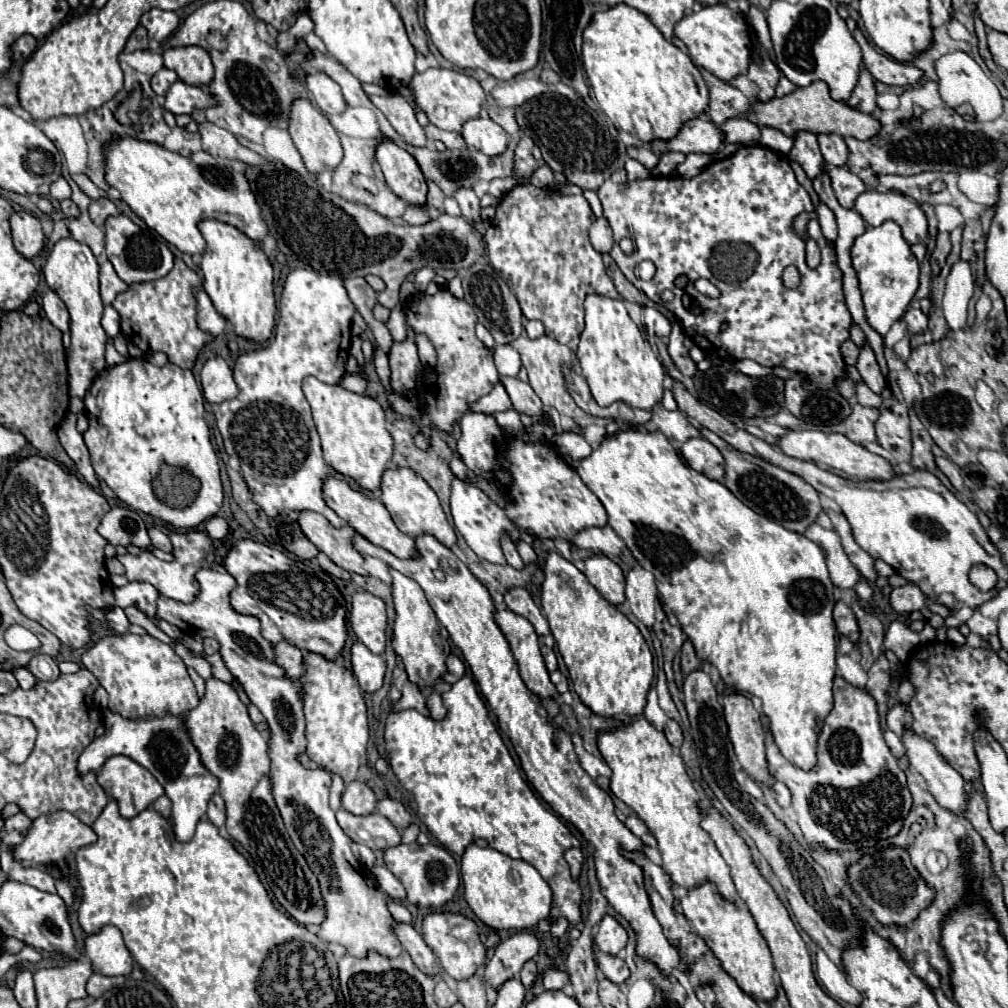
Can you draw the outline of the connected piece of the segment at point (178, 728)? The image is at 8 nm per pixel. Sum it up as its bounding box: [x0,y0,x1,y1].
[77,711,219,841]

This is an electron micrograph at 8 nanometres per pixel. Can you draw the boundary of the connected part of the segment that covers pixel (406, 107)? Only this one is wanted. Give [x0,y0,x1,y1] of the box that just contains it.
[369,93,427,147]

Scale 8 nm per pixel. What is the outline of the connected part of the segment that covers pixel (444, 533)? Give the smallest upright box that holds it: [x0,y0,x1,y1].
[381,469,457,547]

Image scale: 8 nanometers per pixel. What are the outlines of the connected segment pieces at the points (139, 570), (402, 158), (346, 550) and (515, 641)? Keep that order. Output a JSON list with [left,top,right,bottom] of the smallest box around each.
[[111,531,213,603],[377,141,427,207],[299,513,369,575],[495,609,559,699]]

